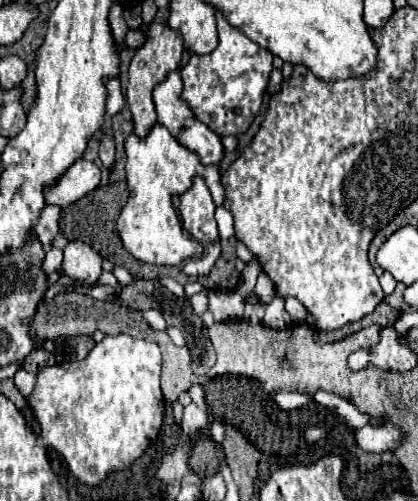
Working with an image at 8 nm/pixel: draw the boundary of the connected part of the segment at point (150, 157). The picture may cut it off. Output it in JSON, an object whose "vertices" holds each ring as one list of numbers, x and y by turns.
{"vertices":[[154,125,146,137,138,137,134,131,124,141,126,149,126,181,130,197,118,217,118,233,124,247,144,263,178,265,190,257,202,254,202,245,186,241,177,212,172,207,172,195,184,193,192,185,194,175,202,175,214,195,214,203,222,205,224,187,216,165,200,165,198,155,182,147,164,125]]}

